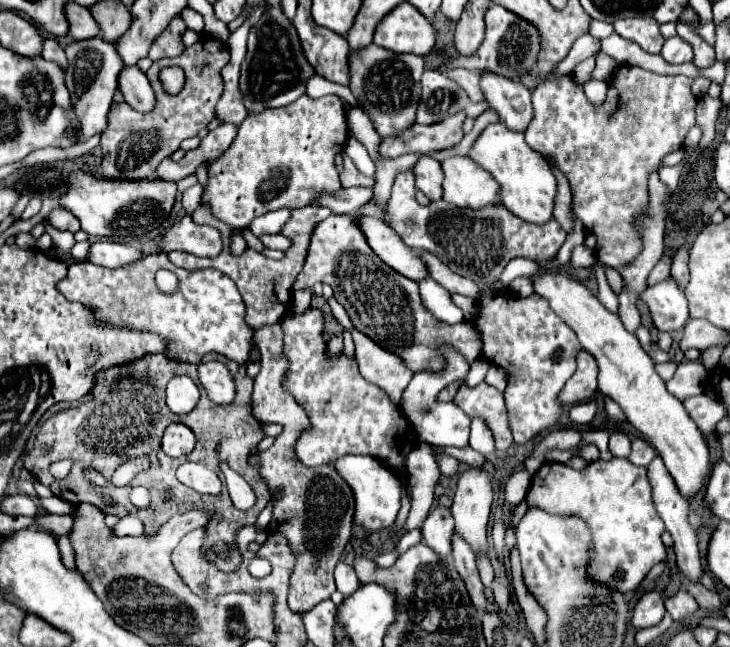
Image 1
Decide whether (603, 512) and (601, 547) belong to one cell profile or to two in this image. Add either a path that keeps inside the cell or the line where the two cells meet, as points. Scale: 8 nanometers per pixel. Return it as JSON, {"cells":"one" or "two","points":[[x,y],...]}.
{"cells":"one","points":[[603,539]]}

